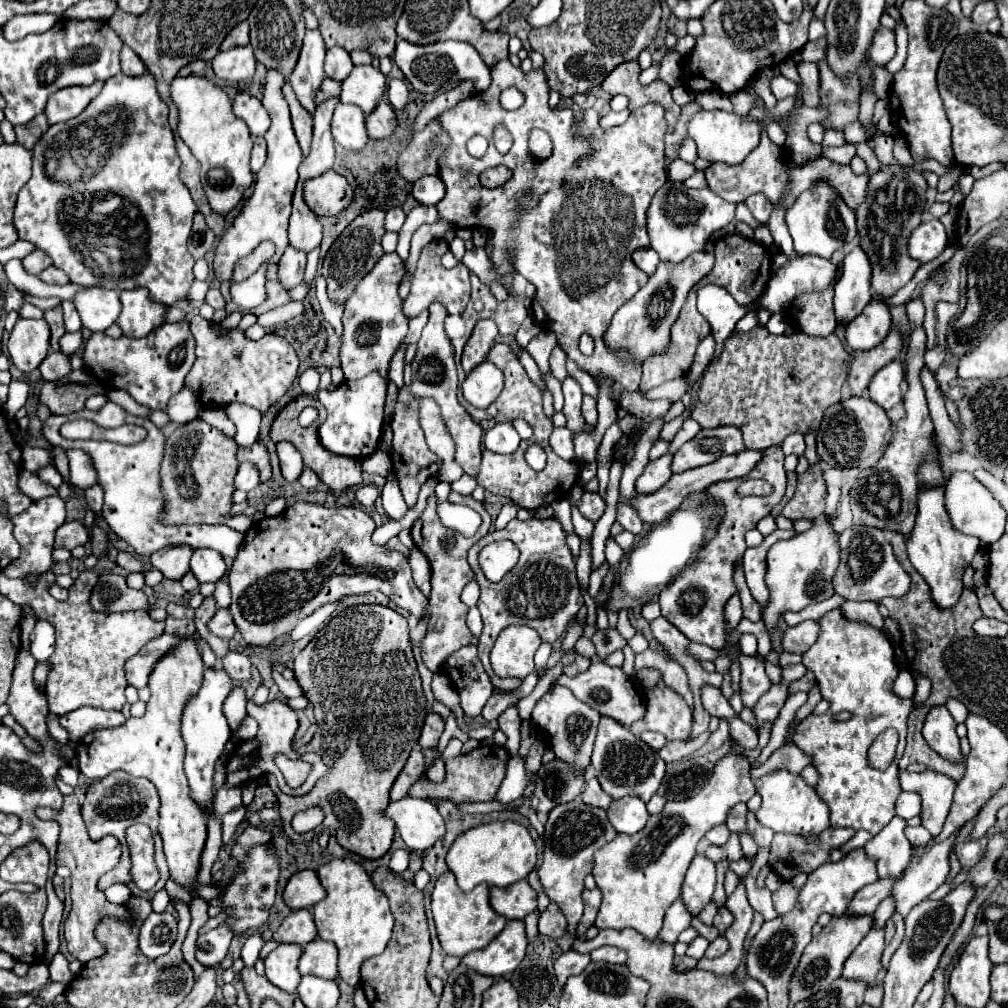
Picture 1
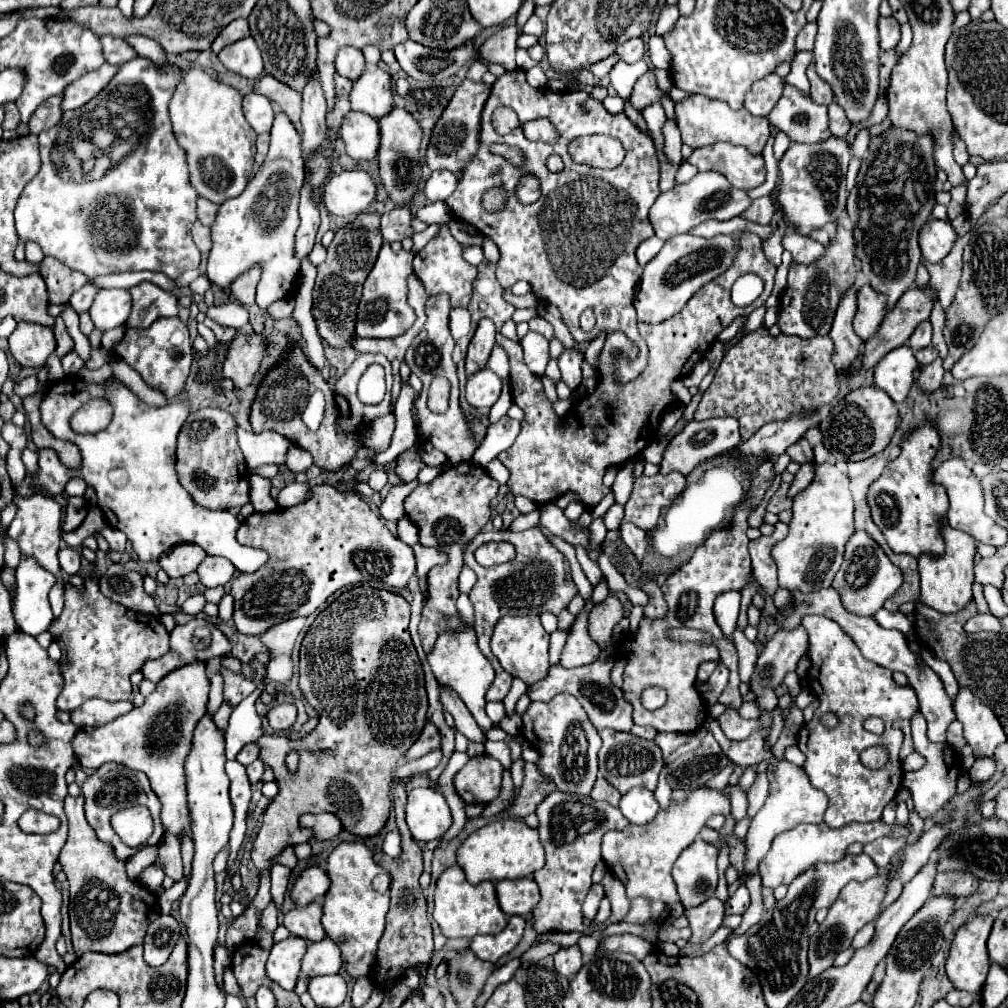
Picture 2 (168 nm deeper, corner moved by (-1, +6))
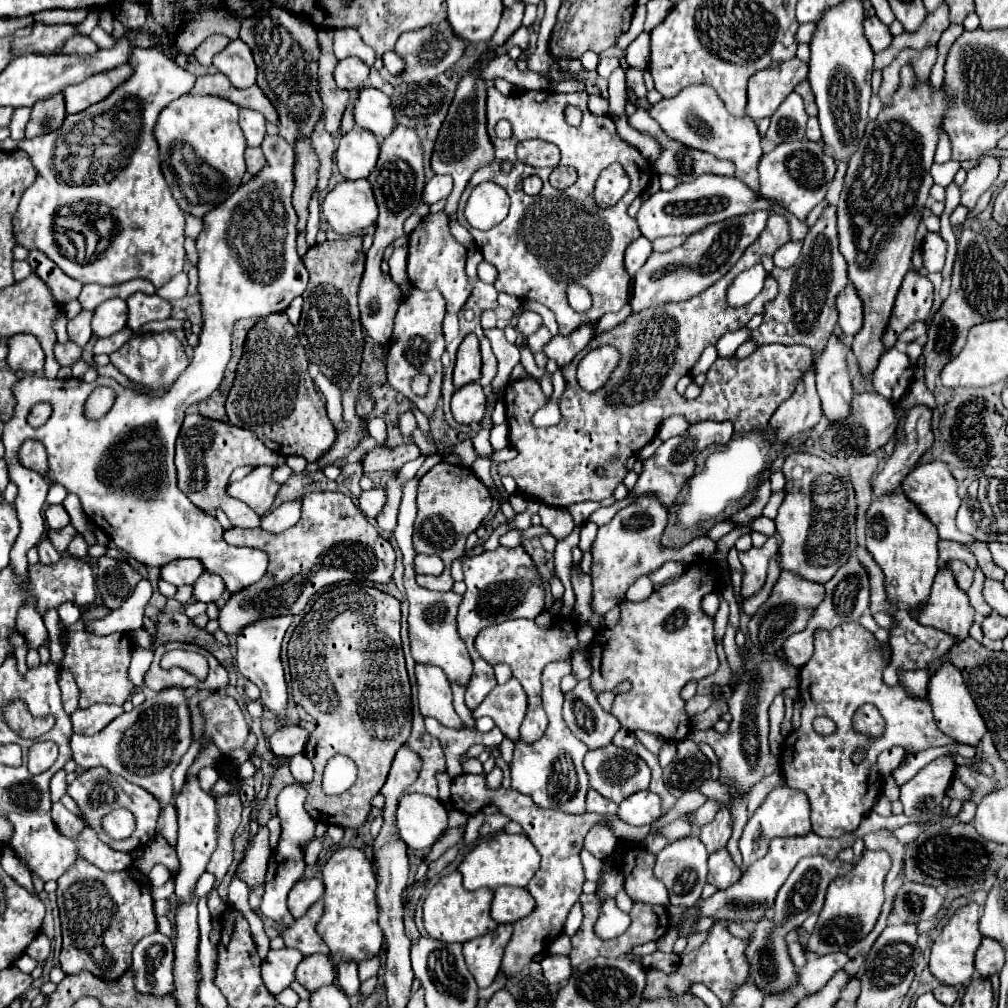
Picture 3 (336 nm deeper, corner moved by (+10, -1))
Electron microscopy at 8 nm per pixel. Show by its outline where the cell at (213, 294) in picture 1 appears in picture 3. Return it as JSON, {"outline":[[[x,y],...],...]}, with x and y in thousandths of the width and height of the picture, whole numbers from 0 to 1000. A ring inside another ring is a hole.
{"outline":[[[177,271],[175,275],[171,275],[163,285],[159,285],[155,291],[165,297],[165,299],[171,299],[171,297],[179,297],[185,293],[185,287],[187,287],[187,275],[185,271]]]}

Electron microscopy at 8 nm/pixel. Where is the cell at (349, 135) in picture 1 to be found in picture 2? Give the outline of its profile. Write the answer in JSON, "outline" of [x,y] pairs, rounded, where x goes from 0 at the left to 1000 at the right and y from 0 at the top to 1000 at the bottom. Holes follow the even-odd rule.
{"outline":[[[346,111],[338,125],[338,137],[350,159],[370,159],[376,149],[376,119],[360,111]]]}

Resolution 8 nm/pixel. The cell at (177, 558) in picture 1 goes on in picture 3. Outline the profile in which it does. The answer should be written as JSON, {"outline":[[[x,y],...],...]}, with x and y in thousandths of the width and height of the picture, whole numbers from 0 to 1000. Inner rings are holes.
{"outline":[[[179,555],[163,561],[159,564],[159,570],[163,576],[179,582],[179,580],[190,580],[202,566],[202,561],[194,555]]]}

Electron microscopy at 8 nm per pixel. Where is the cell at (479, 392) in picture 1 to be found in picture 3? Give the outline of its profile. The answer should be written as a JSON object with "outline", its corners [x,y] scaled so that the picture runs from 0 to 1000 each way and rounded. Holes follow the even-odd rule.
{"outline":[[[464,380],[448,392],[448,412],[454,420],[476,420],[482,408],[482,392],[474,380]]]}

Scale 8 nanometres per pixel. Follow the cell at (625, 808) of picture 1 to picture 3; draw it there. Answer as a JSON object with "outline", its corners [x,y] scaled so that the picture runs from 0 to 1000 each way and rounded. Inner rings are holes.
{"outline":[[[633,785],[621,791],[613,803],[613,811],[623,818],[645,818],[655,809],[655,791],[647,785]]]}

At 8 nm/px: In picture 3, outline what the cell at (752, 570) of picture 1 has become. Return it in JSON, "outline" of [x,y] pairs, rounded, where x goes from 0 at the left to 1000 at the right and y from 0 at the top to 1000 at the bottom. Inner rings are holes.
{"outline":[[[762,533],[762,537],[758,539],[758,543],[750,545],[746,543],[744,547],[734,547],[734,559],[738,563],[738,576],[736,576],[736,594],[748,590],[750,586],[754,586],[754,582],[760,576],[760,566],[762,566],[762,559],[768,553],[768,549],[772,547],[772,537],[770,533]]]}

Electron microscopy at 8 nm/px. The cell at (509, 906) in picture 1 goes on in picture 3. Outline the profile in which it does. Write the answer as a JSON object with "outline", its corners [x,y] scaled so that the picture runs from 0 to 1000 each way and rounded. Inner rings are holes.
{"outline":[[[494,880],[488,892],[488,912],[492,916],[510,916],[530,902],[530,890],[518,880]]]}

